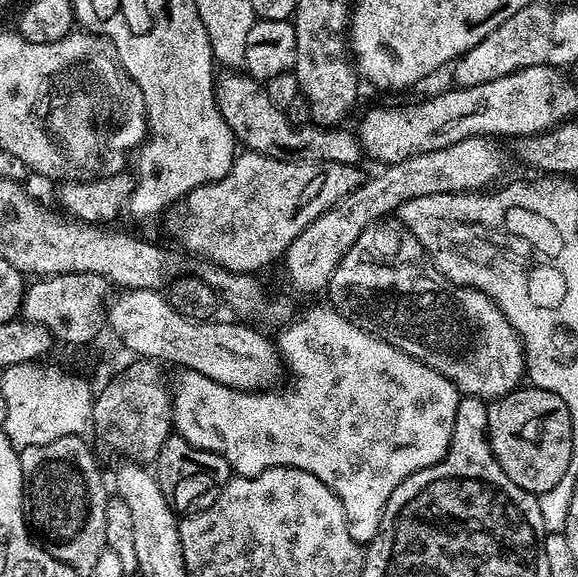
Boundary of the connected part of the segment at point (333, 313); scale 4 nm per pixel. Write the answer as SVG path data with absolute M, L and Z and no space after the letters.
M331 304L323 305L310 307L301 318L299 315L279 331L279 334L281 333L280 338L278 337L280 356L287 373L288 370L292 373L292 383L285 390L280 390L281 388L272 388L267 392L235 390L229 386L218 384L193 370L184 370L181 378L176 382L176 391L174 388L170 394L172 399L171 421L174 423L175 433L179 437L194 444L199 450L208 450L211 454L217 454L229 467L233 466L236 469L235 473L239 477L253 478L256 474L261 474L263 470L269 470L275 466L298 468L318 476L318 480L322 480L322 484L326 484L326 488L330 488L338 496L344 509L344 515L348 517L348 531L352 539L358 543L367 544L378 532L386 504L394 498L399 485L412 473L418 472L422 468L430 468L446 456L452 443L456 413L462 395L446 376L442 376L436 370L431 370L424 362L410 357L406 352L386 344L381 338L375 338L370 332L358 328L355 321L349 320L347 317L344 319L337 307Z

